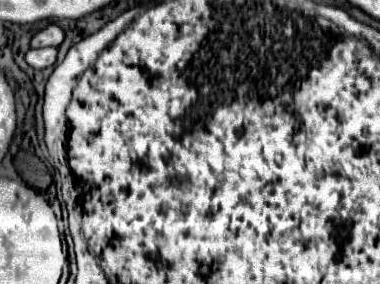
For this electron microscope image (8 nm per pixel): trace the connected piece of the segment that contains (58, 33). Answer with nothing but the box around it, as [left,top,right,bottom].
[31,25,65,49]

